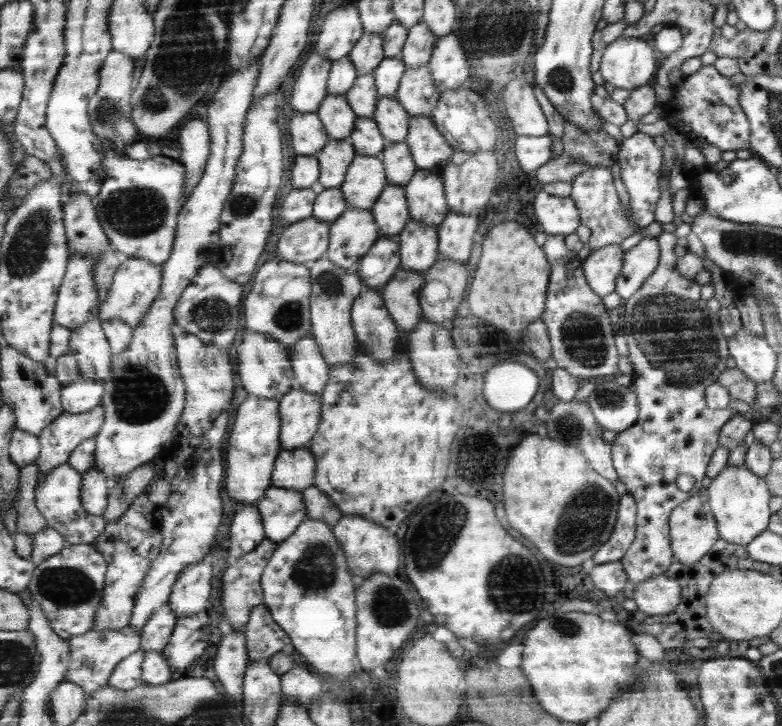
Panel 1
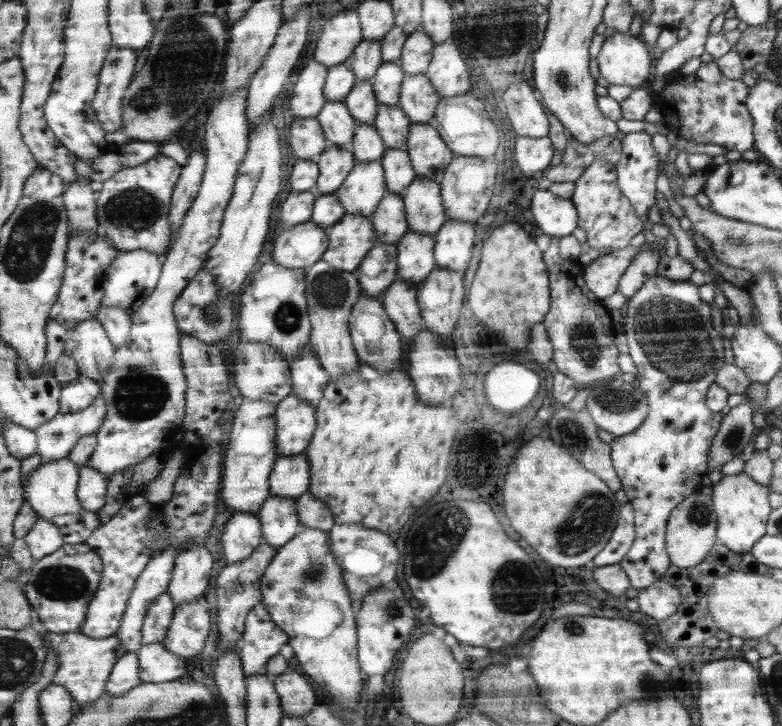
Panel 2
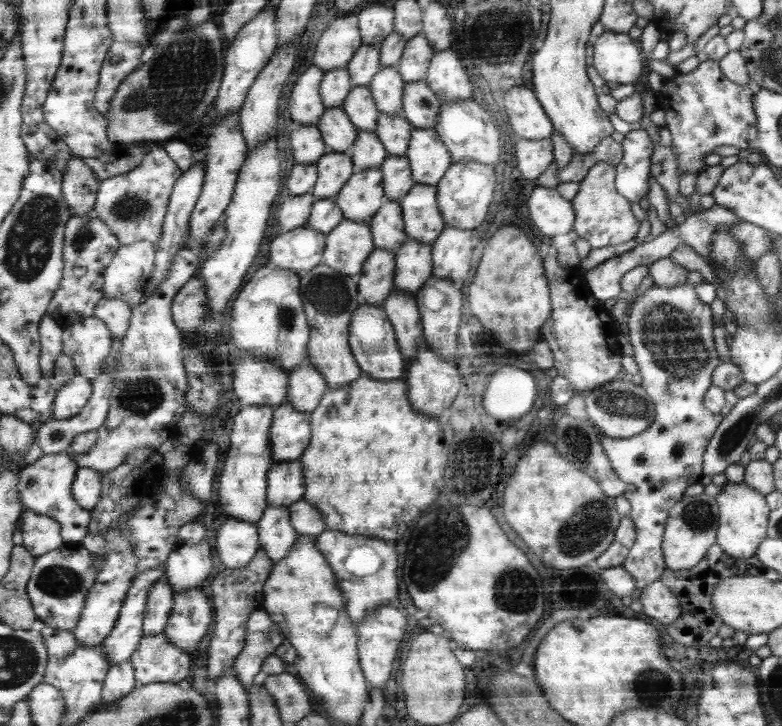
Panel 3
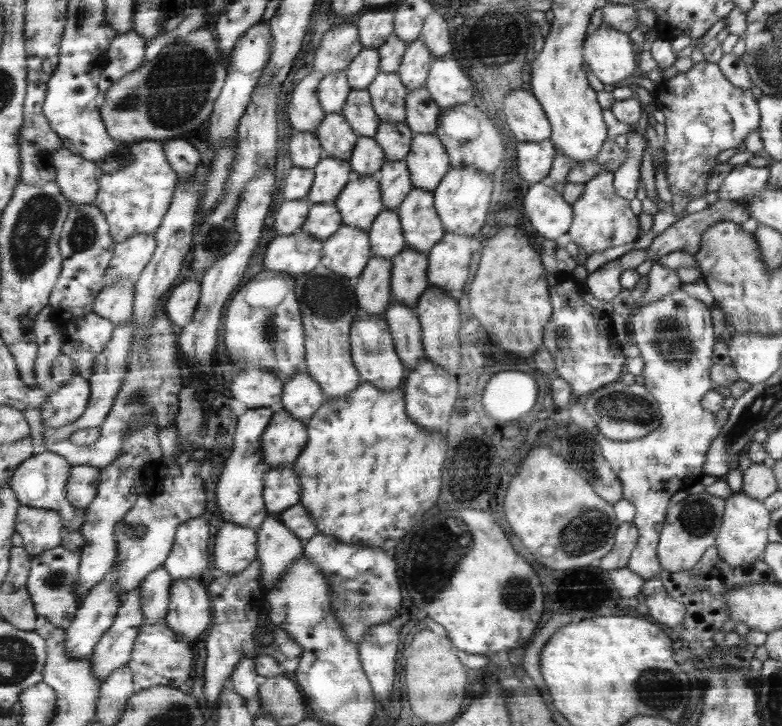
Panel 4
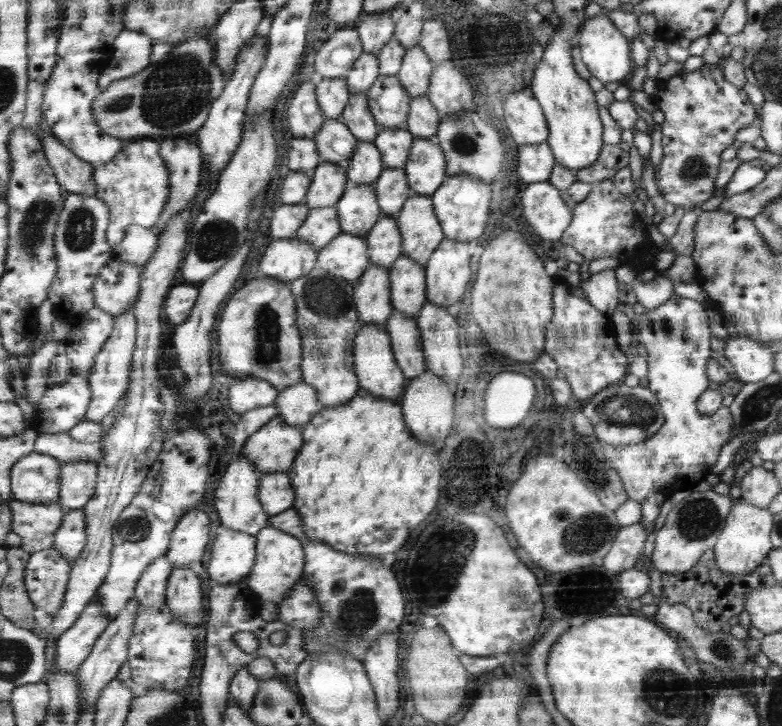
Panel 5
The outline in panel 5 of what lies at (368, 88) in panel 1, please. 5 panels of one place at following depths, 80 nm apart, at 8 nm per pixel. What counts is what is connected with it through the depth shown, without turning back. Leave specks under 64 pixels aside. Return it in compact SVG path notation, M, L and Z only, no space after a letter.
M366 93L351 94L340 118L360 141L373 142L380 127L370 112Z

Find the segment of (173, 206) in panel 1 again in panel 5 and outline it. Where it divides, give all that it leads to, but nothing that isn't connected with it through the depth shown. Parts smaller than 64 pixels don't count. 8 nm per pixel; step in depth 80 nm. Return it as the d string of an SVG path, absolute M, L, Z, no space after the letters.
M140 138L127 142L116 158L103 166L98 165L94 179L98 183L98 198L112 210L108 241L116 248L127 238L130 228L144 226L153 228L164 212L170 192L170 173L159 155L159 140Z

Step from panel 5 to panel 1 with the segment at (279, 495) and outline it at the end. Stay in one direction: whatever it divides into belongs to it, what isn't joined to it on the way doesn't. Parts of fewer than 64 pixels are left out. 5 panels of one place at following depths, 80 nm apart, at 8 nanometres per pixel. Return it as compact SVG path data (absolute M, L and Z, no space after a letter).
M308 446L283 450L275 463L270 486L282 486L288 490L306 490L314 482L316 459Z

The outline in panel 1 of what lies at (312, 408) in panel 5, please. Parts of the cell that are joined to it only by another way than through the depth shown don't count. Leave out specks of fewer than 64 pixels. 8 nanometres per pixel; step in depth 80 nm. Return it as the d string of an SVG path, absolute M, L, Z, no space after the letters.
M309 333L291 348L295 382L292 388L321 393L329 379L330 368L321 355L319 344Z

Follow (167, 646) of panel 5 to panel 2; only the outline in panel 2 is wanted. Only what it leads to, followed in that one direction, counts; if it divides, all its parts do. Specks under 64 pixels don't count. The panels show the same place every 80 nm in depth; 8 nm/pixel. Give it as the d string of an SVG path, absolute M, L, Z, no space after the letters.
M163 643L143 645L140 654L144 683L166 683L178 680L186 672L186 660L166 650Z

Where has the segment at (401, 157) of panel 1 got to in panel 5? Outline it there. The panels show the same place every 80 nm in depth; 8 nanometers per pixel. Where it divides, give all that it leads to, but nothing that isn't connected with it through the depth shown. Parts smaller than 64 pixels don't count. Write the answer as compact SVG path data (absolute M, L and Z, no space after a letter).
M405 168L385 169L376 184L382 215L398 215L404 203L414 194Z

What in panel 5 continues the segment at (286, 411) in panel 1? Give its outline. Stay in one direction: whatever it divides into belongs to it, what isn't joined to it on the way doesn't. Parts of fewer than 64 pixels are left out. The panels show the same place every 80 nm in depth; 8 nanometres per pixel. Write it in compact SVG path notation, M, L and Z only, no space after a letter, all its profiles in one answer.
M279 414L251 434L241 449L260 474L289 472L305 444L302 428L292 426Z

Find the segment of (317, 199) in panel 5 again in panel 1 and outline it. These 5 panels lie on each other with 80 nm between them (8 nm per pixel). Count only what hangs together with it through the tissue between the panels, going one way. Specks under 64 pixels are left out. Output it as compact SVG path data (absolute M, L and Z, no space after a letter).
M349 138L330 140L318 153L319 178L316 188L324 190L343 185L354 156L358 156L358 152Z

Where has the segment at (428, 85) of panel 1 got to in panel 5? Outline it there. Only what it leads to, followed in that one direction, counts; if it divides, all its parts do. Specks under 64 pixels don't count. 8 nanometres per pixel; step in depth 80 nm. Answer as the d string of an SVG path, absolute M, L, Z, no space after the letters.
M427 95L411 99L410 116L407 118L407 130L414 138L435 139L436 130L441 121L437 107Z

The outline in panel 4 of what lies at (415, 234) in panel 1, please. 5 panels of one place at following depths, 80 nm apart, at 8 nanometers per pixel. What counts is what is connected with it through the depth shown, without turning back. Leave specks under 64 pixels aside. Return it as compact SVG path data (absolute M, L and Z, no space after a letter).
M406 248L391 261L392 301L415 308L430 285L427 278L430 260L427 254Z

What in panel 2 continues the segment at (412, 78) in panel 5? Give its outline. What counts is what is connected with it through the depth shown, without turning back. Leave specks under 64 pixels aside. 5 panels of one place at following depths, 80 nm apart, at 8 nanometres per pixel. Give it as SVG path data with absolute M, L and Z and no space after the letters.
M419 27L412 34L407 35L403 44L398 63L403 67L407 76L427 72L431 58L434 56L435 41L423 27Z

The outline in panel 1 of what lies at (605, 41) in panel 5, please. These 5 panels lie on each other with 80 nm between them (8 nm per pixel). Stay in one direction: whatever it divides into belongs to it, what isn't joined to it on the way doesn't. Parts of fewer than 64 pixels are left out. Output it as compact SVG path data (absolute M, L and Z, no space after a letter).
M618 37L602 51L600 74L616 88L631 91L654 78L656 56L646 38Z

